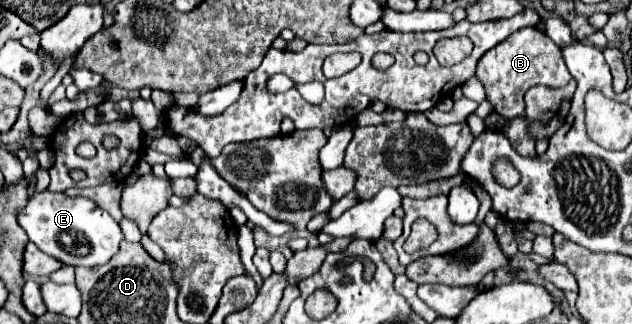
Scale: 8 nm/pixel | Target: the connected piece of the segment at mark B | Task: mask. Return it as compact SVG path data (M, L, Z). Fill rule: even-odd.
M525 27L517 33L509 35L497 49L489 49L485 57L477 63L479 81L485 85L487 99L493 103L495 111L505 119L515 119L525 113L523 95L529 87L549 85L549 87L565 87L571 81L571 73L563 61L559 45L555 45L545 33L537 27Z

